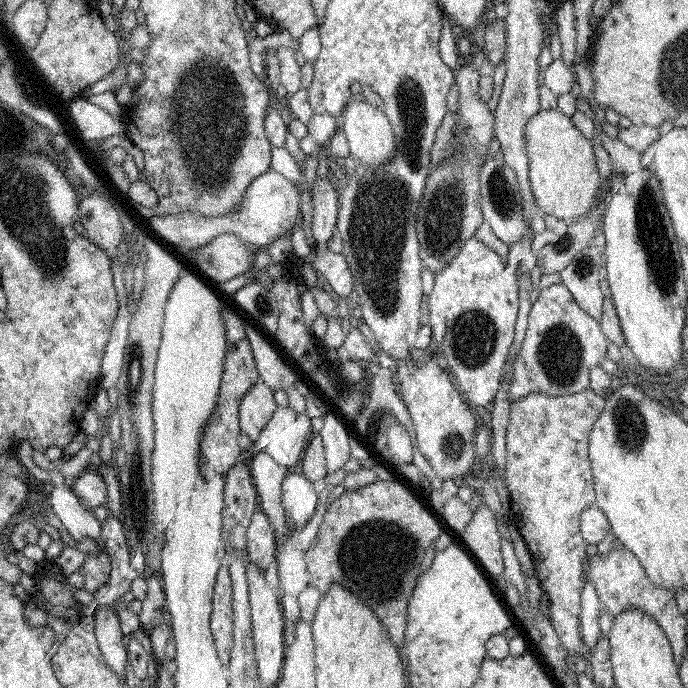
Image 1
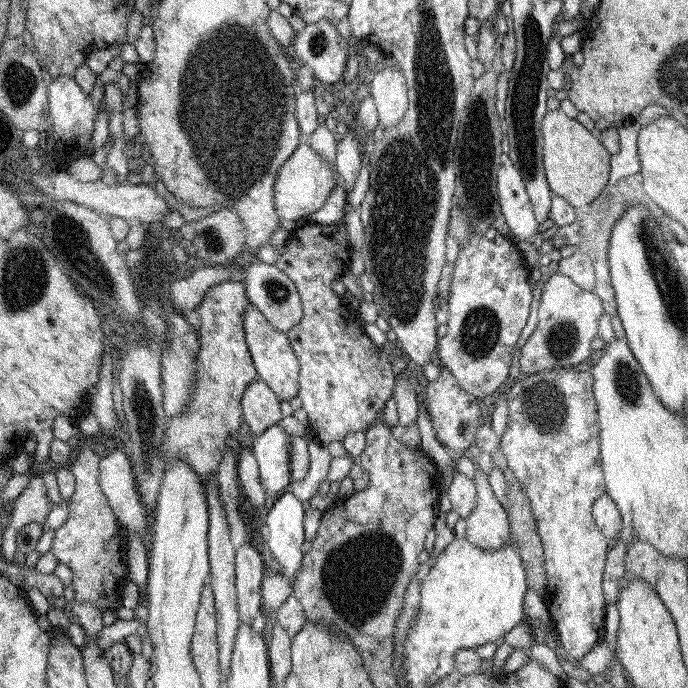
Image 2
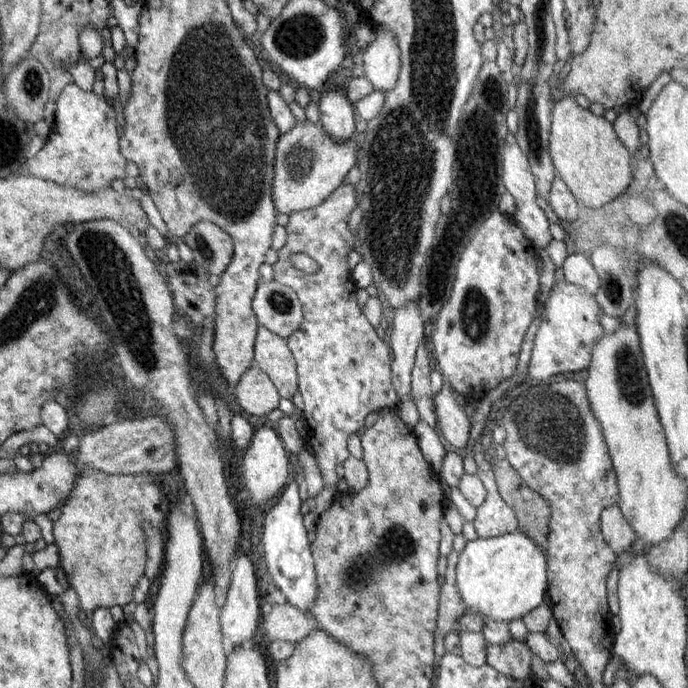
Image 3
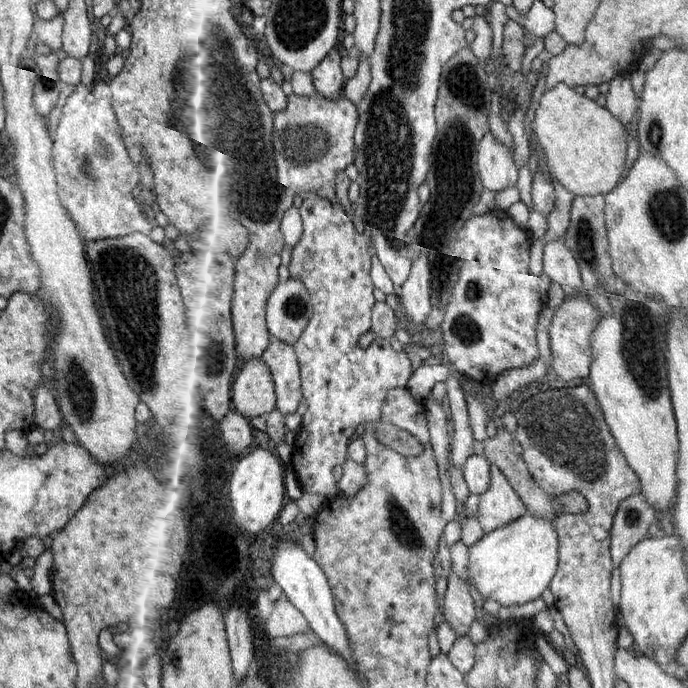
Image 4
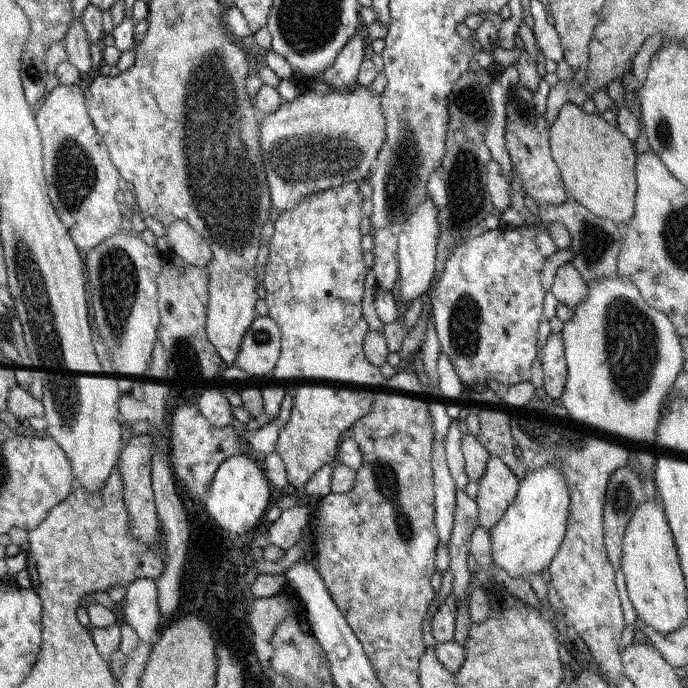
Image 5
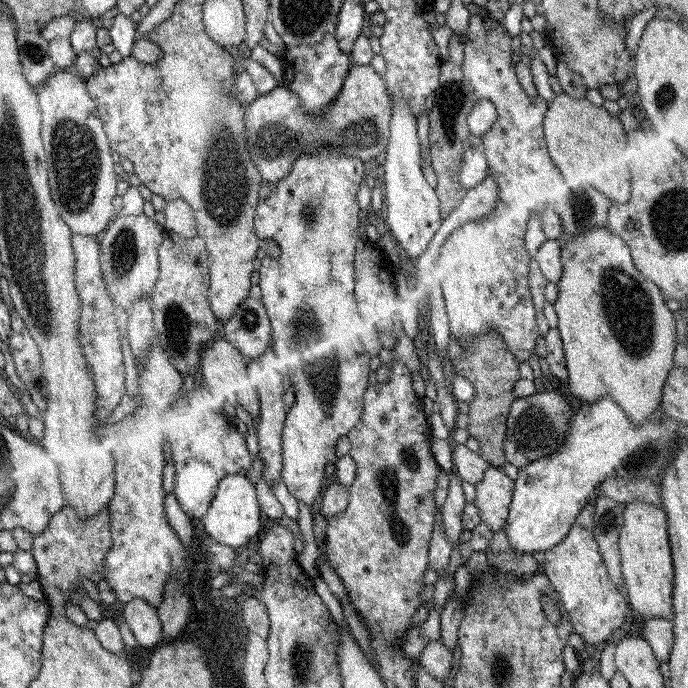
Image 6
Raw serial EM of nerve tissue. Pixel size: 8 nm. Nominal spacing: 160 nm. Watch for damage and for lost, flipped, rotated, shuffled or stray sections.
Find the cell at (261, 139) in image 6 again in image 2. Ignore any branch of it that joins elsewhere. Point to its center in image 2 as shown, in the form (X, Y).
(304, 182)

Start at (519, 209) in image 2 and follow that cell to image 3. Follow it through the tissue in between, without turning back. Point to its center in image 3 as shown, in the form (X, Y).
(533, 221)

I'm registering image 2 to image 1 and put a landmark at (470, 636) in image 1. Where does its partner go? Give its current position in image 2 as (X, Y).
(448, 657)

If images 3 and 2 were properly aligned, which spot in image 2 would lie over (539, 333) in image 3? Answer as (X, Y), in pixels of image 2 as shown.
(538, 327)

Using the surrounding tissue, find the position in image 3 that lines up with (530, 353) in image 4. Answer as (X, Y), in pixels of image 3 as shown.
(521, 353)

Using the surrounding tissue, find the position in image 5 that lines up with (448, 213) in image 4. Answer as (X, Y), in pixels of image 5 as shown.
(467, 228)

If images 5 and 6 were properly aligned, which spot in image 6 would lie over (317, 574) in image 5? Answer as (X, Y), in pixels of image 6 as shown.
(323, 576)

